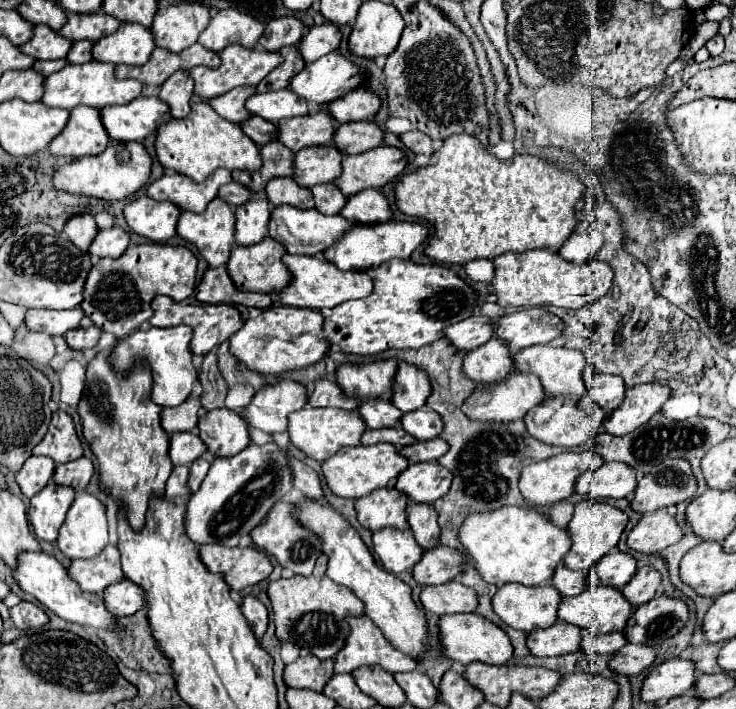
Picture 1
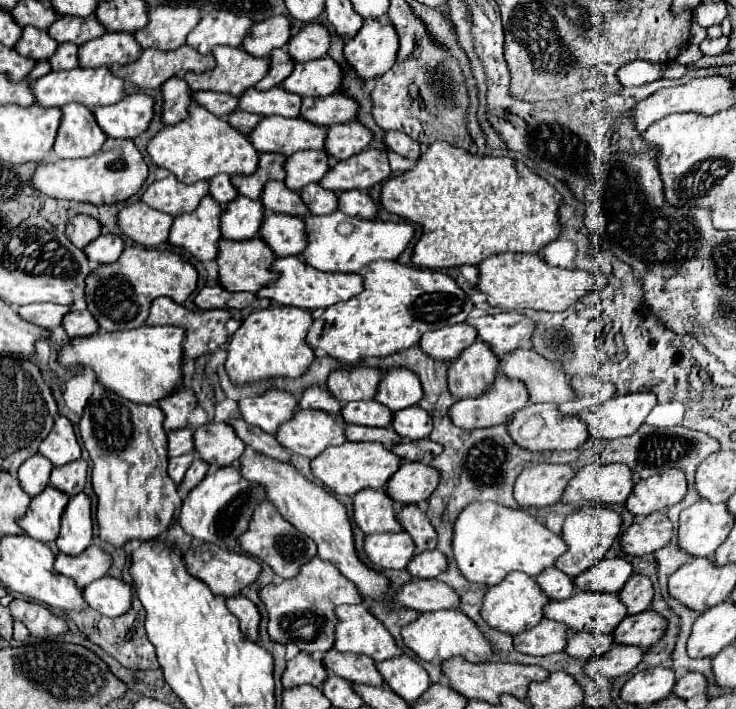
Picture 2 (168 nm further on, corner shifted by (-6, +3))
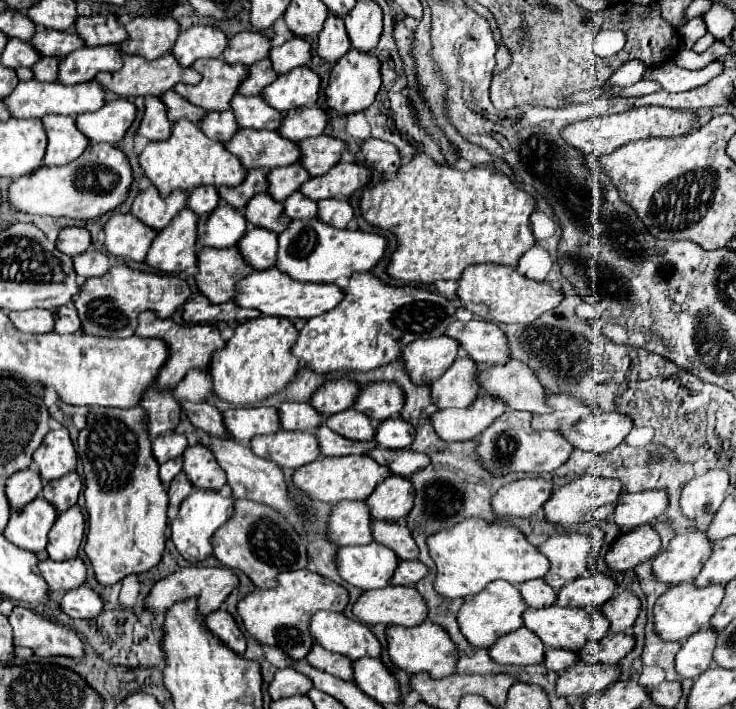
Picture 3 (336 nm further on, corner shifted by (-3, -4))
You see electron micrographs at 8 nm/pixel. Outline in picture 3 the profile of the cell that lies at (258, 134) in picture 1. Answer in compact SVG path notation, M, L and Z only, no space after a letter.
M226 110L226 112L208 112L202 118L200 128L208 138L212 138L216 142L228 142L234 136L234 132L238 130L236 120L234 120L230 110Z

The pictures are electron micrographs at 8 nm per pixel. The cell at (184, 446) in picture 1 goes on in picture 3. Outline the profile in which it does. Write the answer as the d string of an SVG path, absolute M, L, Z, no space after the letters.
M164 434L152 440L152 454L158 464L164 464L166 460L172 460L176 456L182 456L182 452L188 448L188 440L182 434Z

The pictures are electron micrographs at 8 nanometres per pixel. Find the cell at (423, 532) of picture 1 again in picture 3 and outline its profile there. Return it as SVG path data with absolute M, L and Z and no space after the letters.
M372 522L372 536L374 542L394 550L400 560L418 558L416 542L412 540L412 534L408 532L408 526L404 522Z

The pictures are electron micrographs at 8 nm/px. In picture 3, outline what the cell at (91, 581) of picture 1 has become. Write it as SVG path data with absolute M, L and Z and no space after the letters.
M48 558L38 562L38 570L46 580L50 592L68 592L70 588L82 586L86 580L86 566L80 558L64 562L54 562Z

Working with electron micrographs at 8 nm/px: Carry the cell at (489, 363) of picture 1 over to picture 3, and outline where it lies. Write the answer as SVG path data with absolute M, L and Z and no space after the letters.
M460 356L436 382L430 384L438 408L466 408L476 400L476 364Z

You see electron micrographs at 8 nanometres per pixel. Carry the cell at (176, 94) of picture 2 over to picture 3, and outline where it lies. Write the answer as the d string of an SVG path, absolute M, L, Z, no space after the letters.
M146 96L146 110L142 122L138 126L138 136L148 140L166 140L172 130L172 122L164 116L164 104L160 104L158 96Z

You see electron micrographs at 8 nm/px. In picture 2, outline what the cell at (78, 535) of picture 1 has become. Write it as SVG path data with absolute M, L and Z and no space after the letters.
M87 493L71 497L63 517L61 531L56 539L61 553L79 555L93 543L93 519L91 519L91 499Z

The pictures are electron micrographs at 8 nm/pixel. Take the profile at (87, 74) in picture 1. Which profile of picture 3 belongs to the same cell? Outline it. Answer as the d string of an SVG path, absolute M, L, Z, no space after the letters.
M36 80L20 82L14 92L4 100L12 118L42 118L46 114L64 114L64 116L78 116L84 112L94 112L96 108L104 106L104 90L96 80L84 82L78 86L64 86L60 82L40 84Z

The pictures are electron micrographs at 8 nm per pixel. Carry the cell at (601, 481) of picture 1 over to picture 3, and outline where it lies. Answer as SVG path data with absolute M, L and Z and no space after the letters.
M592 476L576 478L570 484L554 490L550 500L544 502L544 506L542 506L544 520L550 524L560 524L560 526L592 522L596 510L600 510L606 504L616 504L616 500L622 492L620 488L622 488L622 484L618 480L612 480L612 478L592 478Z

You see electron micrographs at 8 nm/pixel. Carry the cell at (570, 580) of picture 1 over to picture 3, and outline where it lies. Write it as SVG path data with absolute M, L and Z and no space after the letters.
M544 578L522 582L518 590L528 608L546 608L556 602L556 592L544 582Z

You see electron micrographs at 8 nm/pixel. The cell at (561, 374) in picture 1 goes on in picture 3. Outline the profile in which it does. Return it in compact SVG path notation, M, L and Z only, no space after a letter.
M508 360L506 364L498 364L492 368L486 368L482 372L478 372L476 382L482 390L486 390L488 396L502 400L504 404L508 404L512 410L526 410L530 414L544 414L550 408L544 404L544 388L540 384L540 380L536 380L536 374L520 360Z

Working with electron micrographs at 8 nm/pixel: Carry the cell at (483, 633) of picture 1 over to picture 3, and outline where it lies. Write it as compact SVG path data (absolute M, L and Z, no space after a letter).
M422 622L420 626L414 628L404 628L404 626L390 626L386 630L386 650L392 660L400 670L406 670L410 674L418 672L428 672L432 678L444 678L454 674L456 670L456 648L452 648L452 640L448 640L448 632L444 628L436 628L432 622Z

